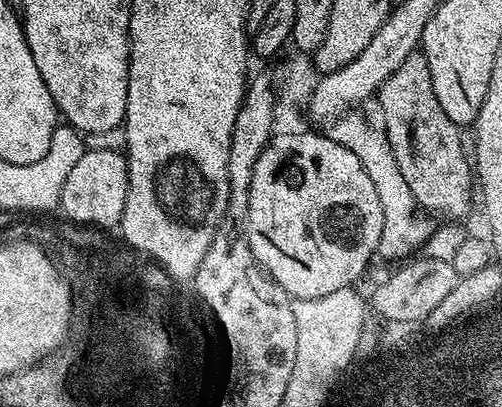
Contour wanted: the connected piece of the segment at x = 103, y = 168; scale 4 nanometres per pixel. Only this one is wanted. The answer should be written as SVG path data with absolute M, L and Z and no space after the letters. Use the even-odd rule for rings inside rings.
M87 148L77 160L75 167L64 182L61 211L65 220L77 222L82 226L93 226L103 231L117 226L122 220L126 192L128 191L128 171L126 159L114 149Z

